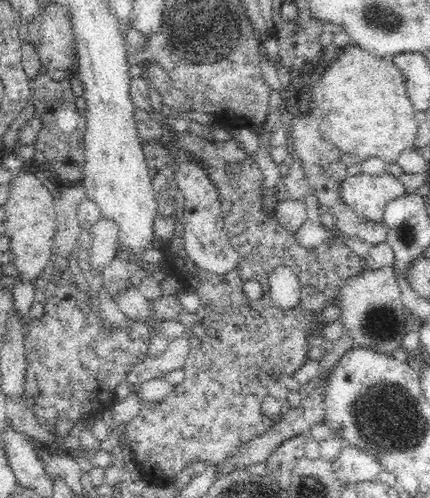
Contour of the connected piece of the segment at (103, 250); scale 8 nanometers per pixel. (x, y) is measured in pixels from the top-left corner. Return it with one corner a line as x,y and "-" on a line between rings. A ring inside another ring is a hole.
99,218
90,228
92,239
89,248
89,266
95,270
102,271
115,259
115,248
117,246
118,224
114,220

